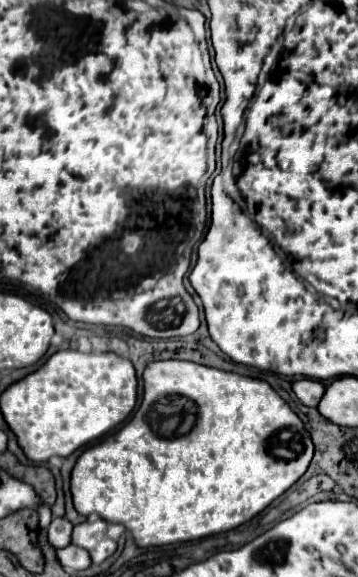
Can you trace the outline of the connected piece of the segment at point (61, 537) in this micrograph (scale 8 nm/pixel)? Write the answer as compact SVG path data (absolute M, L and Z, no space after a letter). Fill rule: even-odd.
M62 517L62 519L52 519L50 527L48 527L48 541L54 549L62 549L70 543L70 535L72 535L72 523Z

